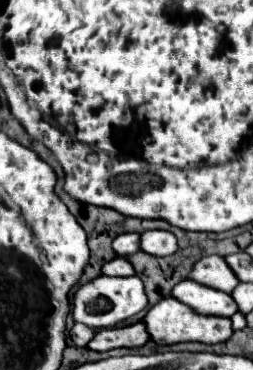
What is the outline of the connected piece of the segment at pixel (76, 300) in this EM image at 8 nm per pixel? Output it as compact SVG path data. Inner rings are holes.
M98 276L90 280L88 284L80 286L72 298L72 318L74 322L86 324L90 328L102 330L102 328L112 328L118 322L138 314L140 310L146 308L146 294L142 290L142 282L136 276L130 278L106 278Z

